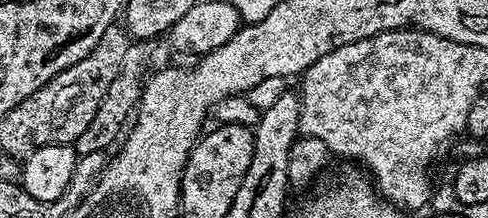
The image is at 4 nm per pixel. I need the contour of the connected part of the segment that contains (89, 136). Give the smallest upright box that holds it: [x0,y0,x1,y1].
[73,39,172,156]

